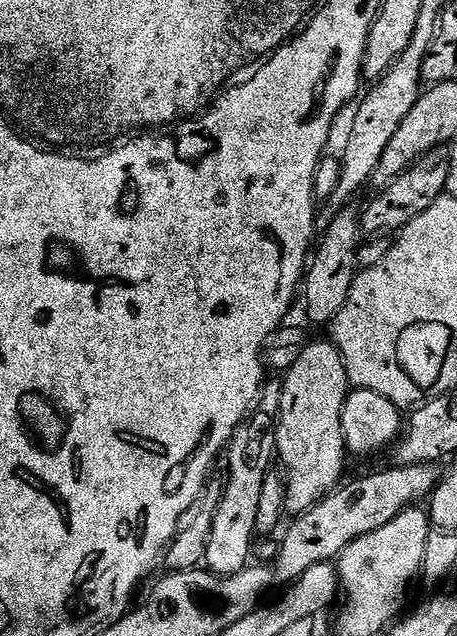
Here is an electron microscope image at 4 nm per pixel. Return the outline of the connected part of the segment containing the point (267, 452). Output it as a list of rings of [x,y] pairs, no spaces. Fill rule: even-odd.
[[[271,378],[260,390],[256,411],[236,430],[227,449],[229,479],[212,512],[210,535],[206,545],[206,568],[219,576],[231,576],[245,569],[250,562],[251,547],[256,538],[256,519],[265,477],[272,470],[276,455],[276,431],[283,382]]]

